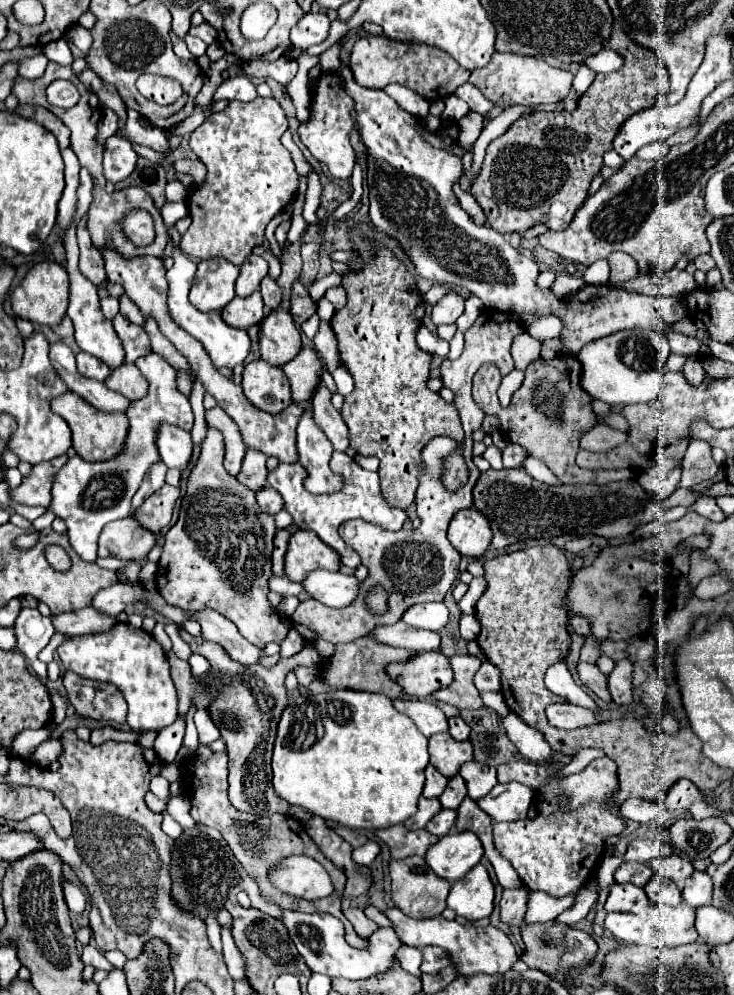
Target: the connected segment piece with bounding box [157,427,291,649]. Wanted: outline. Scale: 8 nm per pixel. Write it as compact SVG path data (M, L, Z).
M207 427L199 459L187 479L187 493L181 501L179 521L167 531L157 571L157 589L161 597L183 611L195 613L213 609L231 619L239 633L255 647L281 643L291 623L279 615L267 595L271 571L271 553L277 527L275 519L261 513L255 493L241 485L223 469L223 437Z

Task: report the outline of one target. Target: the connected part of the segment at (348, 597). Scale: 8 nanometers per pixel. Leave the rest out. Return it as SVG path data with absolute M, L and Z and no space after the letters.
M313 571L303 581L303 587L313 599L327 607L351 605L353 597L359 593L359 581L353 575L343 575L339 571Z

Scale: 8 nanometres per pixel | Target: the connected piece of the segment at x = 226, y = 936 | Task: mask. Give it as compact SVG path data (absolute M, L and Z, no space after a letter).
M221 929L221 937L223 937L223 955L225 955L225 963L229 969L229 975L233 979L243 979L245 975L245 959L243 955L237 951L231 931L229 929Z

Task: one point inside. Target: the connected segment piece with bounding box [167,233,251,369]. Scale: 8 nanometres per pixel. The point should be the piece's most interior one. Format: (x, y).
(226, 346)

